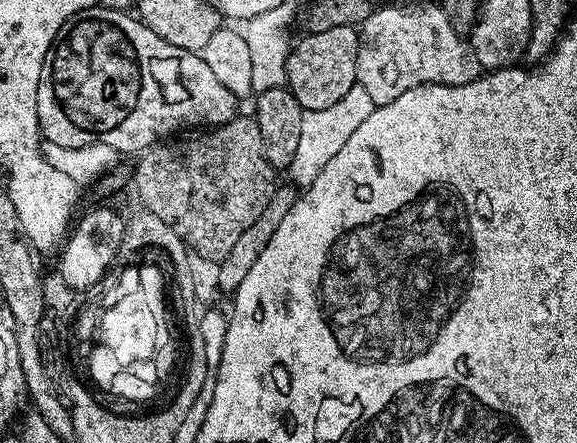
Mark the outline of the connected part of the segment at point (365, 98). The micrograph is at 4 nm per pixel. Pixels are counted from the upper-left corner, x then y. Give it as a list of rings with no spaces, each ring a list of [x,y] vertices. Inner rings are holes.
[[[357,84],[350,88],[350,92],[346,92],[346,96],[342,96],[342,100],[338,100],[338,104],[330,104],[330,108],[305,110],[302,133],[298,139],[298,152],[294,152],[290,167],[290,175],[292,174],[293,178],[291,181],[300,188],[311,186],[313,180],[322,172],[322,168],[326,168],[326,164],[334,160],[338,148],[342,148],[342,144],[346,144],[346,140],[354,136],[358,124],[362,124],[362,120],[366,120],[366,116],[370,116],[370,112],[375,109],[374,100],[370,100],[366,88]]]

